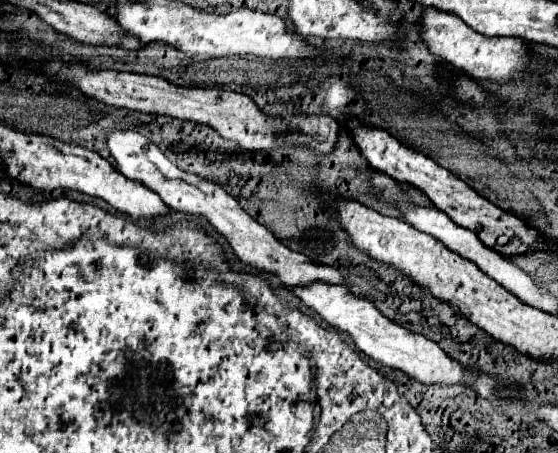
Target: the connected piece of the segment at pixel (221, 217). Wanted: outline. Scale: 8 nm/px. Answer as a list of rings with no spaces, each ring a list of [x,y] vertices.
[[[116,130],[108,136],[108,150],[114,156],[114,160],[118,162],[118,170],[130,178],[130,180],[138,180],[140,184],[144,184],[146,188],[150,188],[152,192],[156,192],[164,204],[168,204],[174,210],[180,212],[188,212],[188,214],[196,214],[196,216],[204,216],[232,246],[234,254],[248,266],[262,270],[262,272],[270,272],[280,276],[280,282],[286,284],[286,288],[294,288],[294,286],[310,286],[314,282],[326,282],[326,284],[342,284],[348,290],[350,284],[342,278],[342,274],[332,268],[332,266],[324,266],[318,264],[314,260],[310,260],[308,256],[290,250],[288,246],[284,246],[282,242],[278,242],[274,238],[274,234],[258,224],[254,218],[250,218],[236,202],[236,198],[232,198],[220,184],[200,178],[196,174],[188,174],[184,170],[180,170],[176,164],[172,164],[162,150],[152,144],[148,138],[144,138],[138,132],[132,130]]]

